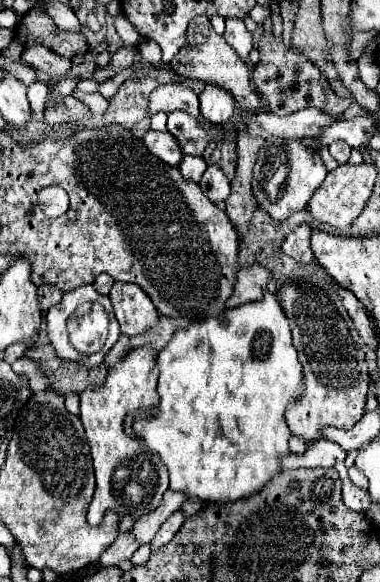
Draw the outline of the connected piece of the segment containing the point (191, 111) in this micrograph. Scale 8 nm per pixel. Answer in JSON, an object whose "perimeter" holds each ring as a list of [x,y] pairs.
{"perimeter":[[[180,83],[174,85],[164,85],[158,87],[152,95],[150,95],[150,105],[148,105],[148,115],[154,115],[156,111],[174,111],[174,109],[182,109],[188,115],[192,115],[196,121],[200,121],[200,125],[206,123],[206,119],[200,113],[200,103],[198,103],[198,95],[190,89],[184,87]]]}

